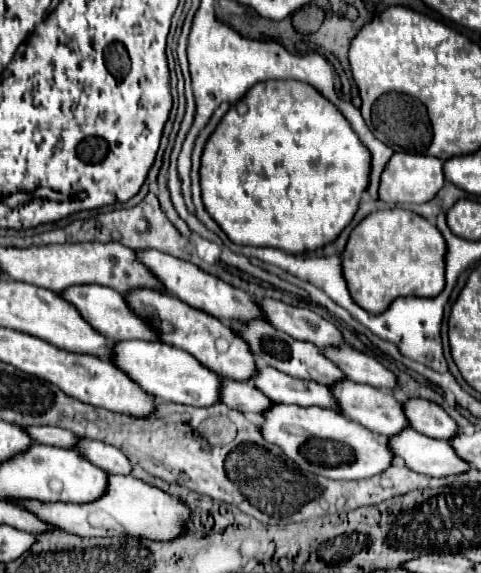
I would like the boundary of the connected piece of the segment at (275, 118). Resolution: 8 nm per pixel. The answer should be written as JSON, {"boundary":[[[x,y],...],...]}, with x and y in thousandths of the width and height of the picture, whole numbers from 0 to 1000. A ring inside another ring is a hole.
{"boundary":[[[555,140],[518,154],[505,175],[476,188],[476,195],[451,216],[447,230],[426,248],[422,272],[418,272],[418,297],[414,297],[418,346],[422,346],[422,356],[435,363],[435,377],[443,377],[451,391],[459,391],[459,401],[476,412],[480,422],[501,429],[568,429],[601,443],[630,443],[638,436],[655,436],[692,422],[709,408],[709,401],[730,387],[734,373],[742,370],[751,339],[767,321],[767,297],[771,297],[771,269],[751,251],[742,234],[730,227],[717,202],[684,175],[676,175],[651,150],[617,143],[617,140]],[[505,182],[514,182],[514,195],[497,195],[497,185]]]}

